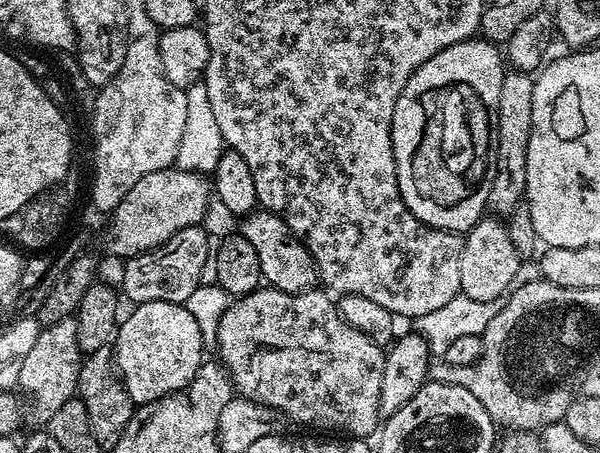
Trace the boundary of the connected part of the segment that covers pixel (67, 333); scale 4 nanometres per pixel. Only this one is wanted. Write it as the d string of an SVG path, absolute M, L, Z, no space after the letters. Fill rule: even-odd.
M76 316L59 319L42 328L35 339L35 344L31 346L30 353L23 358L23 367L19 367L17 385L27 398L28 416L30 413L35 420L47 423L51 415L55 415L55 411L63 407L63 403L67 403L75 396L82 360L83 354L77 338Z

